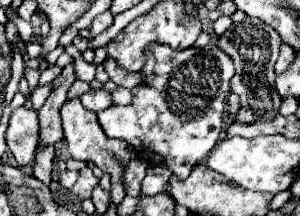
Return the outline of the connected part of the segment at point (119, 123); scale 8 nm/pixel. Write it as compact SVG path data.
M216 39L204 49L174 51L166 45L152 45L146 49L142 75L146 83L132 89L132 105L100 111L98 123L108 137L126 141L146 163L162 165L184 179L194 163L206 159L222 135L226 97L234 75L232 59L216 47Z

